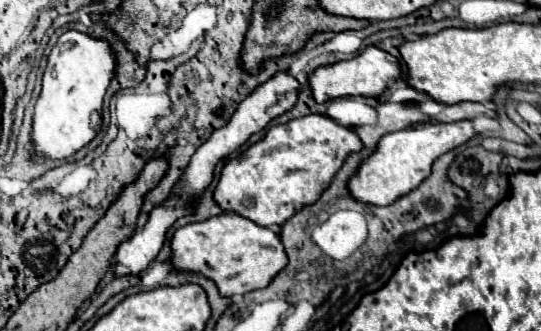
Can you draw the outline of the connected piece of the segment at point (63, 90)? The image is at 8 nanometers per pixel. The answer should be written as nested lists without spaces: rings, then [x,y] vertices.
[[[69,29],[57,39],[43,73],[41,95],[35,103],[31,139],[37,157],[65,159],[85,147],[99,133],[103,95],[115,73],[117,55],[109,41],[77,29]]]

